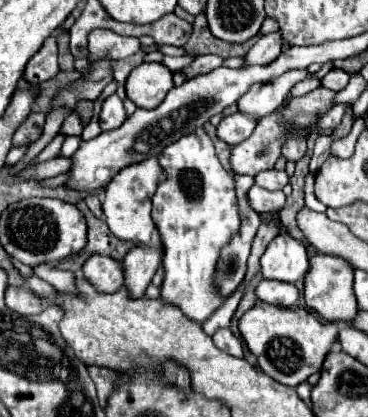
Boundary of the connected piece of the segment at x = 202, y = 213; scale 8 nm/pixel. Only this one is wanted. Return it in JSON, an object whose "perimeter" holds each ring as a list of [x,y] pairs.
{"perimeter":[[[198,127],[196,131],[190,131],[182,135],[178,141],[170,143],[158,157],[158,163],[166,173],[166,179],[158,183],[158,189],[152,197],[152,219],[164,243],[164,261],[162,261],[164,283],[160,289],[162,299],[166,303],[180,307],[188,319],[204,323],[224,303],[212,279],[214,279],[218,249],[222,249],[222,245],[226,245],[230,235],[238,231],[238,207],[234,207],[234,177],[220,165],[214,153],[212,139],[204,131],[204,127]]]}

